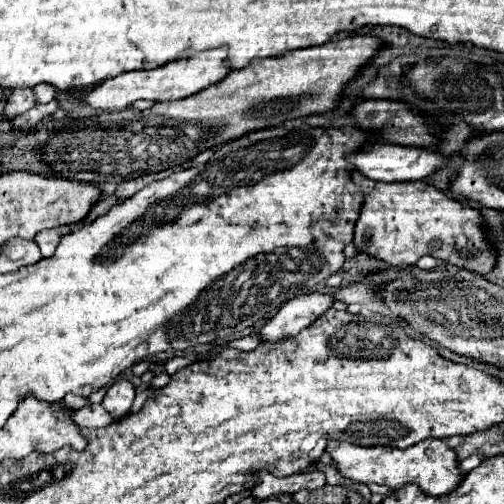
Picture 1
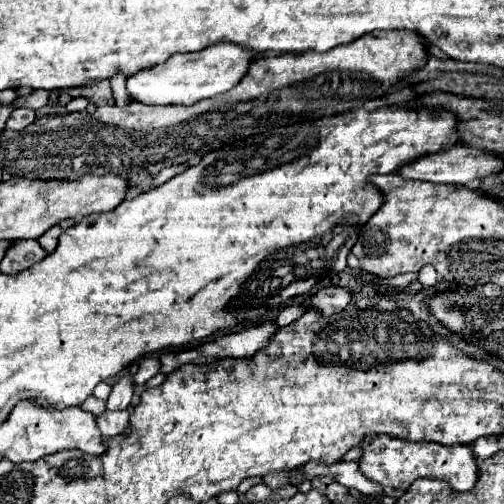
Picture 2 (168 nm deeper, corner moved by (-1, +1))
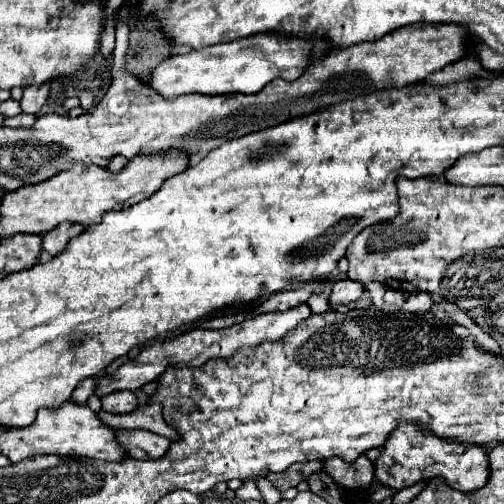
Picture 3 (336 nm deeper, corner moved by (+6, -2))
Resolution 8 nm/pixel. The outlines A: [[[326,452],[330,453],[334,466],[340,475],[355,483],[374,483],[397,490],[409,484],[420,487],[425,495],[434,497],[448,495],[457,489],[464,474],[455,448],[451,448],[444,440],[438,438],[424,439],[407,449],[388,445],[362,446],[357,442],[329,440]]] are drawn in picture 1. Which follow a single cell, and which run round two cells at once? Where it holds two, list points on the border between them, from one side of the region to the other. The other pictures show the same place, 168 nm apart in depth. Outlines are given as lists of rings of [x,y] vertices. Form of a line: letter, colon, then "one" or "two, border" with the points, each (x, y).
A: one

